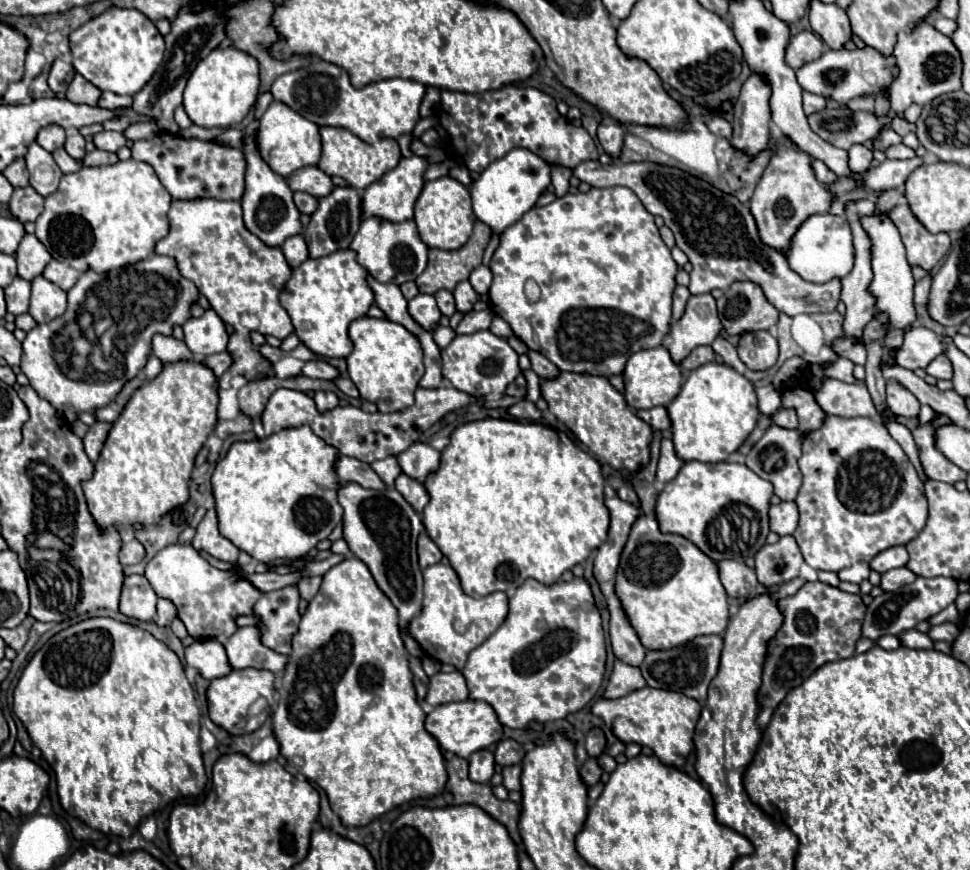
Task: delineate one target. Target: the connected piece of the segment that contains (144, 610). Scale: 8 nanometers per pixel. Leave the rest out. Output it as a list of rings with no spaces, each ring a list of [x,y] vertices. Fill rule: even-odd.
[[[128,575],[122,585],[120,611],[140,621],[152,621],[156,615],[158,595],[144,575]]]

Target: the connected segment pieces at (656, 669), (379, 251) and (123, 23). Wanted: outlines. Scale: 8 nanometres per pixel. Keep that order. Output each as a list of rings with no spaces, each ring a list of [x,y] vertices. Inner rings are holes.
[[[720,635],[696,637],[696,639],[692,639],[680,647],[674,647],[674,649],[646,651],[646,659],[640,665],[640,669],[642,669],[644,679],[648,681],[650,687],[678,691],[678,693],[684,693],[684,695],[704,703],[708,685],[710,685],[712,677],[718,673],[720,651],[722,651],[722,637]]]
[[[366,217],[360,223],[356,237],[352,239],[350,249],[358,253],[360,265],[364,265],[368,273],[380,283],[402,285],[404,281],[412,281],[426,269],[428,263],[428,245],[420,239],[414,219],[392,223],[382,217]]]
[[[112,7],[70,33],[74,69],[100,91],[136,95],[154,75],[164,57],[164,37],[138,9]]]

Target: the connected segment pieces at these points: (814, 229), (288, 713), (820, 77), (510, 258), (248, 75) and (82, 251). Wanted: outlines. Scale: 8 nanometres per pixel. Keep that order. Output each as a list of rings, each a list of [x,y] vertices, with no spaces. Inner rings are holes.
[[[830,213],[810,215],[790,239],[790,247],[784,251],[792,271],[812,283],[826,283],[832,279],[844,279],[854,265],[852,229],[844,217]]]
[[[350,557],[334,565],[322,577],[320,591],[308,603],[300,627],[292,635],[292,655],[280,679],[272,727],[282,757],[326,791],[332,811],[344,825],[362,827],[396,805],[442,793],[448,773],[442,749],[424,729],[424,719],[426,713],[416,699],[398,609],[376,585],[366,563]]]
[[[864,47],[864,49],[842,49],[842,51],[826,51],[820,59],[802,65],[796,71],[798,83],[804,91],[822,95],[822,97],[830,97],[834,101],[838,101],[840,105],[846,105],[850,99],[858,97],[858,95],[866,95],[866,93],[878,93],[880,87],[890,87],[892,77],[896,75],[896,65],[894,65],[894,57],[882,57],[880,53],[876,53],[876,49],[872,47]]]
[[[608,187],[608,189],[590,189],[588,193],[576,193],[570,195],[566,193],[562,199],[552,201],[546,207],[536,207],[530,209],[528,213],[524,213],[524,217],[520,221],[516,221],[516,225],[510,225],[502,237],[500,237],[500,245],[490,261],[490,271],[494,275],[492,285],[490,285],[490,307],[492,311],[502,317],[512,331],[516,333],[518,339],[522,339],[528,349],[542,353],[546,359],[550,359],[560,371],[570,371],[570,373],[584,373],[584,375],[600,375],[600,377],[612,377],[612,375],[622,375],[626,361],[632,353],[640,351],[640,349],[652,349],[656,345],[662,343],[662,339],[666,337],[666,333],[670,331],[672,325],[672,291],[676,287],[676,263],[670,255],[670,249],[664,245],[664,241],[660,239],[658,227],[654,225],[654,217],[644,209],[644,205],[640,203],[640,199],[628,189],[628,187]],[[534,277],[534,281],[540,285],[542,289],[542,299],[538,303],[528,303],[524,297],[524,283]]]
[[[236,47],[214,49],[196,69],[192,71],[188,85],[184,89],[184,109],[192,123],[202,127],[220,127],[238,125],[248,111],[254,107],[260,91],[260,63]]]
[[[128,159],[128,161],[118,161],[114,165],[102,165],[102,167],[82,167],[80,171],[76,173],[70,173],[70,175],[64,175],[62,181],[60,181],[60,187],[56,193],[48,195],[46,197],[46,203],[44,203],[44,211],[42,215],[36,219],[36,237],[46,245],[46,249],[50,251],[50,255],[58,261],[64,261],[66,265],[72,265],[76,271],[84,273],[88,269],[96,271],[96,273],[108,273],[112,269],[120,269],[124,265],[130,265],[130,263],[136,263],[136,261],[142,261],[146,259],[148,255],[154,253],[154,245],[156,241],[160,241],[162,237],[168,235],[168,209],[170,209],[170,203],[172,203],[172,197],[170,193],[164,189],[164,185],[160,183],[156,171],[152,169],[152,165],[144,163],[144,161],[136,161],[136,159]]]

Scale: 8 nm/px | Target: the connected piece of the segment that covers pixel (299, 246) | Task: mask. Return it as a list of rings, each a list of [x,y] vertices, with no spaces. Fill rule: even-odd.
[[[302,235],[288,237],[282,245],[282,251],[284,251],[284,257],[292,269],[296,269],[302,261],[308,259],[308,247],[306,247],[306,241]]]

